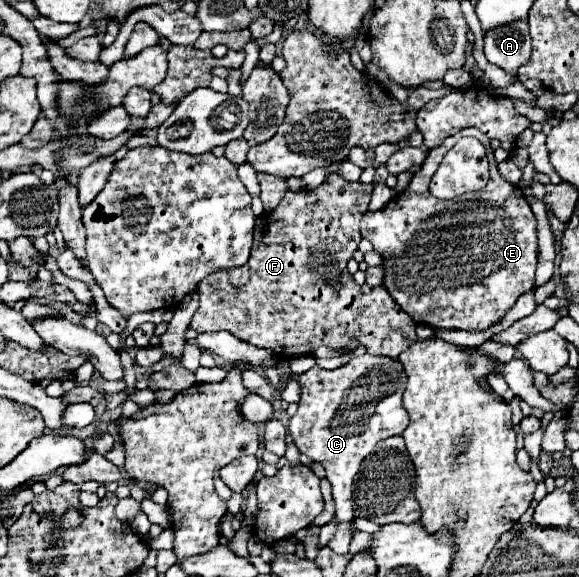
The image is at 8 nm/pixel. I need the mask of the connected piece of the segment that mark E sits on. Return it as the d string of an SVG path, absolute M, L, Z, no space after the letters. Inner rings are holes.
M450 136L440 148L430 150L422 168L412 176L408 188L394 196L382 210L366 212L360 222L362 238L370 240L374 250L382 256L384 282L382 286L396 300L396 304L412 316L416 324L428 324L430 328L444 330L466 330L482 332L498 324L516 300L534 288L534 272L538 262L536 242L536 218L524 198L524 192L514 184L506 182L494 160L494 150L488 146L486 154L490 160L490 180L480 192L458 196L456 200L436 200L428 192L430 178L440 166L440 158L454 146L454 140L462 136Z

